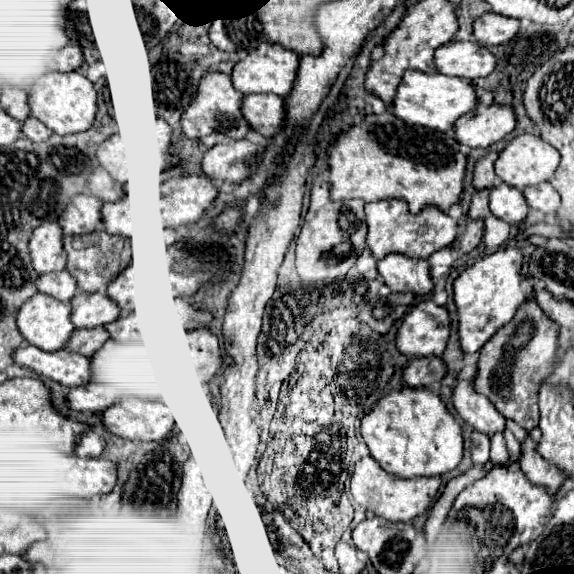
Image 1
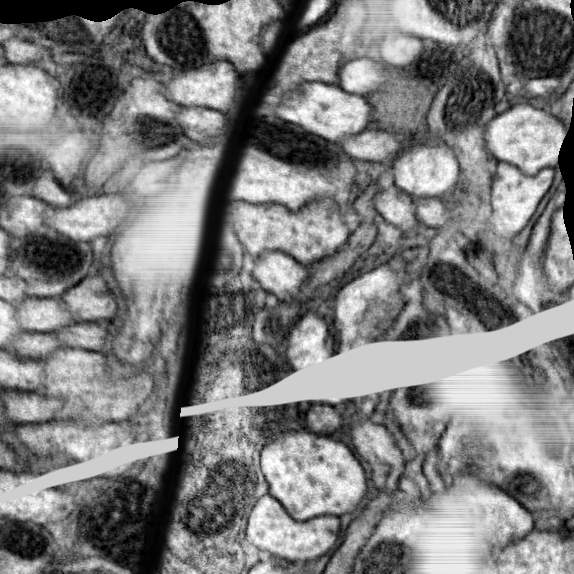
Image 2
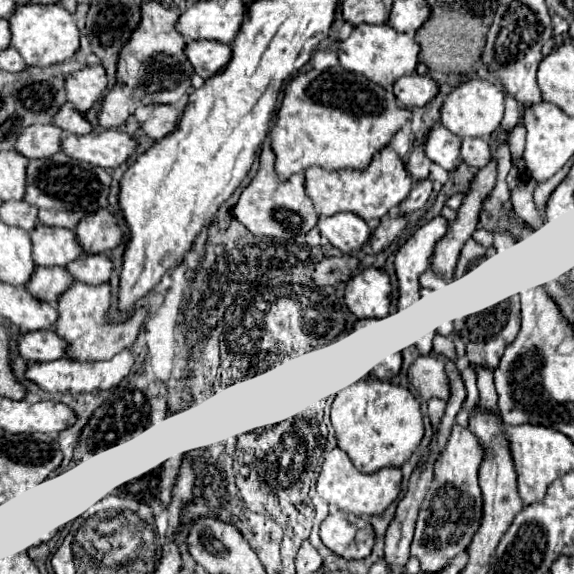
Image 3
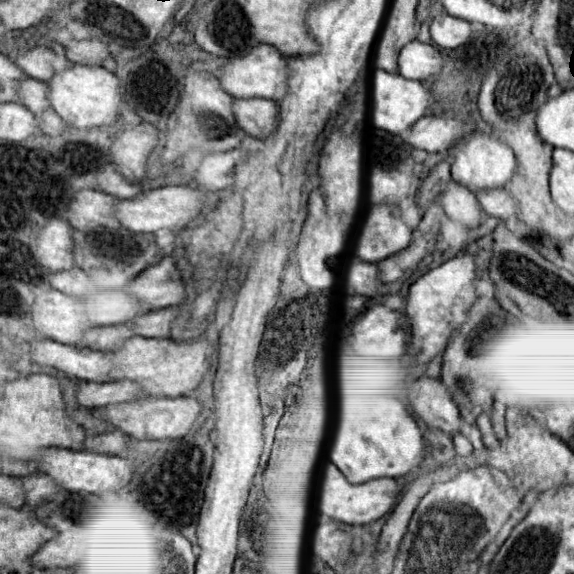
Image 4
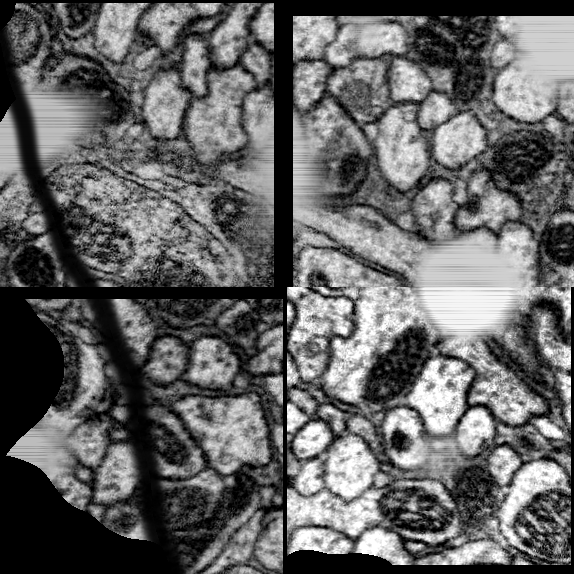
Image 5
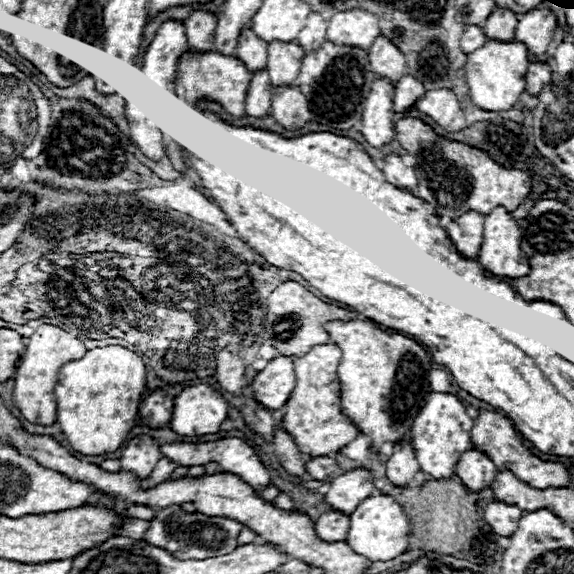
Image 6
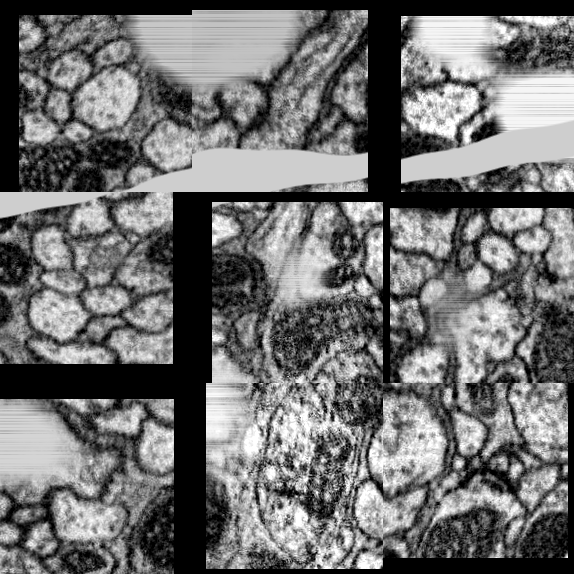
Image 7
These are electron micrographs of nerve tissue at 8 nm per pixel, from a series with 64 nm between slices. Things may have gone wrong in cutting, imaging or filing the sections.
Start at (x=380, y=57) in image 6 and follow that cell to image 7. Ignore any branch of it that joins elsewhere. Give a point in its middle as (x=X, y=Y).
(x=91, y=219)

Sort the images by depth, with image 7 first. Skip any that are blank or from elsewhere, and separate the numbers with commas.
7, 5, 1, 4, 2, 3, 6

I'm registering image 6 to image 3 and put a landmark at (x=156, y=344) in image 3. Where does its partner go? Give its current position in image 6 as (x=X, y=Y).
(x=164, y=194)

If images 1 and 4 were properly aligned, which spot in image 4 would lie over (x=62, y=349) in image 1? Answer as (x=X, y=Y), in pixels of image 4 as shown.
(x=89, y=346)

